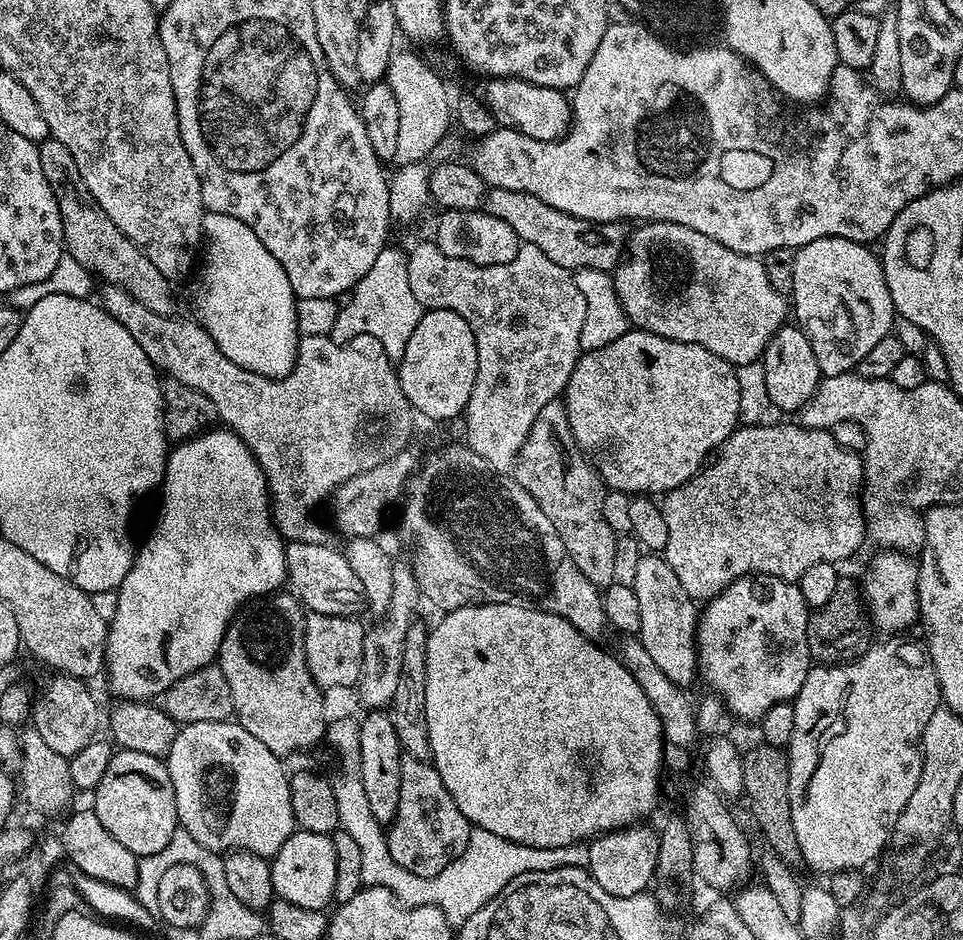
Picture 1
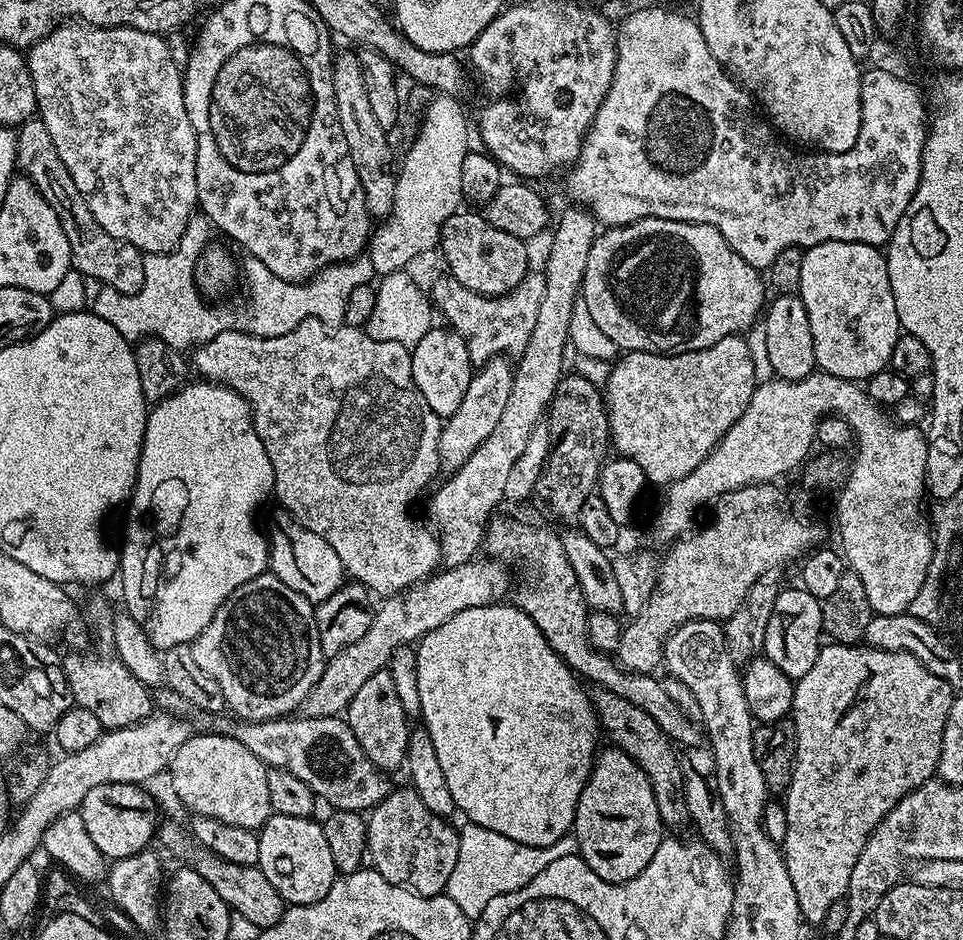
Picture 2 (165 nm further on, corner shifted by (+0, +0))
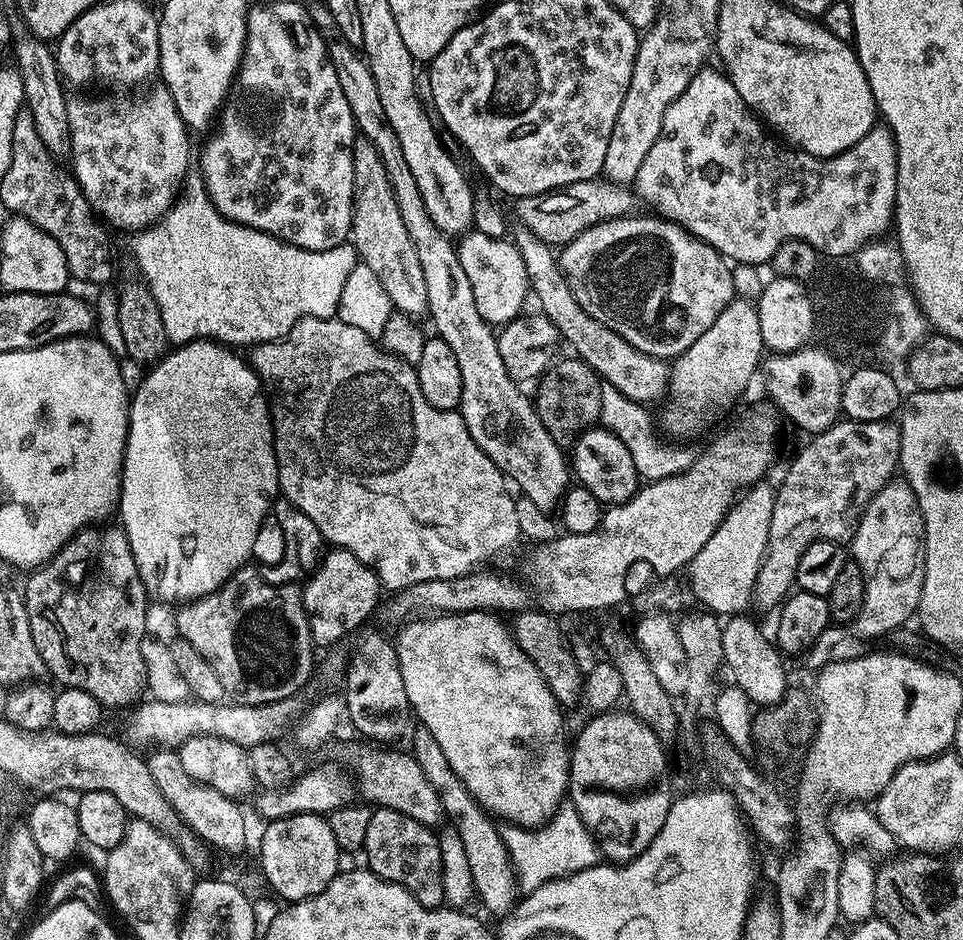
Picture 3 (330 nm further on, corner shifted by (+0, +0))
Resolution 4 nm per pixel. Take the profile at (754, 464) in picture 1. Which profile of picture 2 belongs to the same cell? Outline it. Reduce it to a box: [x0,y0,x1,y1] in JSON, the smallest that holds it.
[614,482,824,674]

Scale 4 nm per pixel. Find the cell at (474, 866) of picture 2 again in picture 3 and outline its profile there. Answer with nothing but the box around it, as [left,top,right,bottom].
[500,806,598,894]

